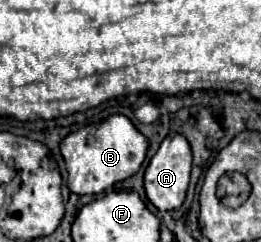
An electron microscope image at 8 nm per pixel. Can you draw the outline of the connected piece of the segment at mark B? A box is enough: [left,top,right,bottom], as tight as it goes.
[60,115,146,195]

